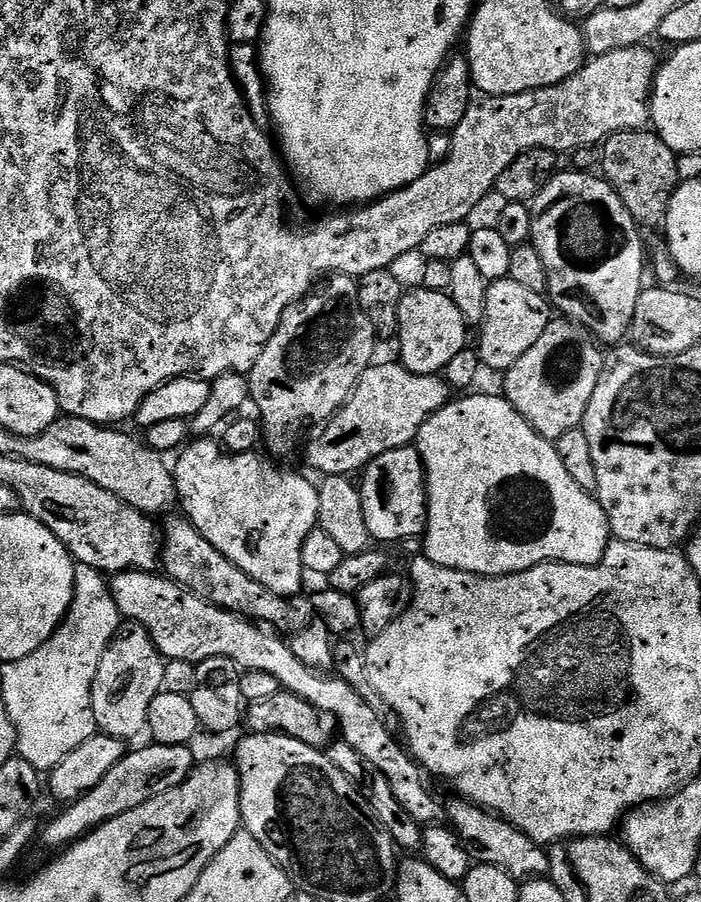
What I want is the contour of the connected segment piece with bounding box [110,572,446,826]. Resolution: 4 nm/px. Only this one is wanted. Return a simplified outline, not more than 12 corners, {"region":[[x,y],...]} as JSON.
{"region":[[163,574],[112,597],[168,660],[230,658],[338,725],[421,826],[446,808],[384,716],[261,625]]}

